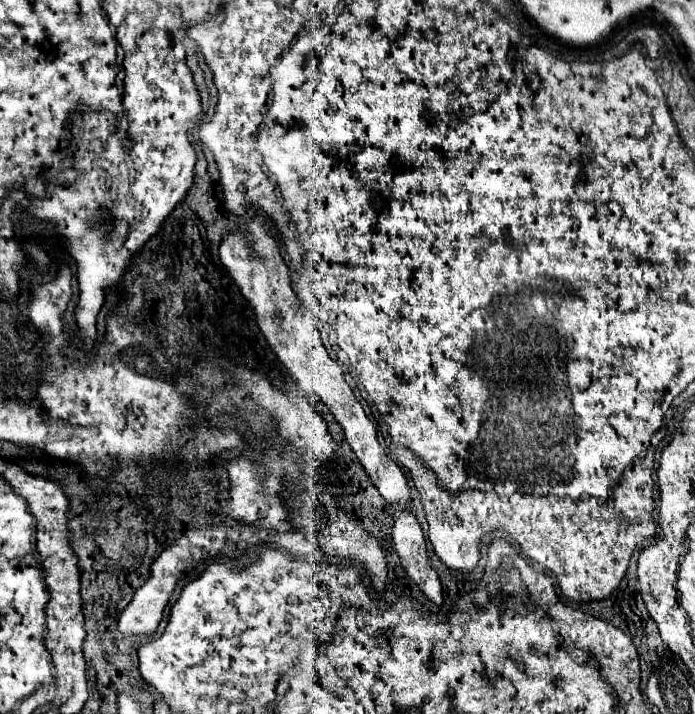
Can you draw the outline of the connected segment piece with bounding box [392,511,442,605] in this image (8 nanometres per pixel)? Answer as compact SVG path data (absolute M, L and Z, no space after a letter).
M398 511L394 515L392 535L394 549L400 555L400 563L406 569L408 577L434 605L442 605L442 585L436 571L430 567L424 535L416 517L408 511Z

